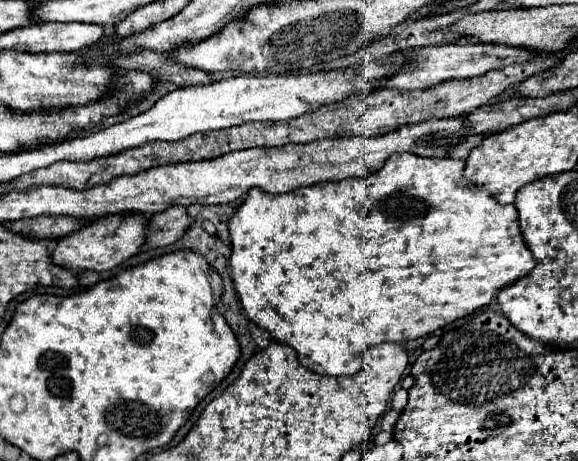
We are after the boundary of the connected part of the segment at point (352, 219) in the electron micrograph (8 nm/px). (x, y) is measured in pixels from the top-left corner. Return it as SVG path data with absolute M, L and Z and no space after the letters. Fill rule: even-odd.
M394 154L384 162L380 170L366 178L344 178L338 182L318 182L312 186L302 186L286 194L268 194L260 188L252 188L248 198L232 216L230 240L232 240L232 254L230 254L230 274L240 298L240 306L244 308L246 316L266 328L274 340L288 344L296 350L298 360L304 368L326 374L326 376L348 376L360 370L364 352L382 342L406 342L420 336L428 336L438 328L464 318L486 304L490 304L492 296L526 276L534 266L536 260L526 246L520 230L518 230L518 212L512 204L498 204L494 196L482 190L476 184L462 184L464 180L464 160L454 158L422 158L416 154Z

